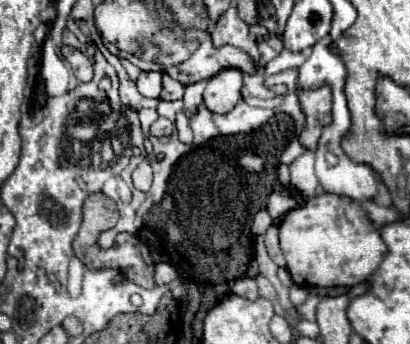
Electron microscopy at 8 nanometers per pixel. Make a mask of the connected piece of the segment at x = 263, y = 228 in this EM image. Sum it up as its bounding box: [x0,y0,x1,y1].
[251,208,273,236]

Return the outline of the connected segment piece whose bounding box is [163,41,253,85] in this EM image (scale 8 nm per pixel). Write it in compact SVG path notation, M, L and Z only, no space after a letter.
M203 41L203 45L199 45L191 61L183 61L183 65L165 69L163 73L169 73L173 79L177 79L183 85L191 85L201 79L209 79L227 67L235 67L245 73L251 73L253 59L233 46L225 45L217 49L211 41Z

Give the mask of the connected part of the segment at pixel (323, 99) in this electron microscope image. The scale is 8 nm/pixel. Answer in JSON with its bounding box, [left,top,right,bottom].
[297,87,331,151]

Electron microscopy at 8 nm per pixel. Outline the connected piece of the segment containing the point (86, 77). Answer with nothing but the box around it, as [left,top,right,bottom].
[61,45,93,83]

